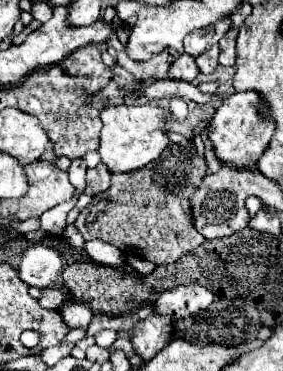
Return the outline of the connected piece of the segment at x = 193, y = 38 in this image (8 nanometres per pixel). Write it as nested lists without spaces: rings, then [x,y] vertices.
[[[220,20],[214,26],[206,26],[202,30],[194,30],[184,38],[184,52],[190,56],[198,56],[206,52],[212,44],[218,44],[218,40],[228,32],[230,22]]]

